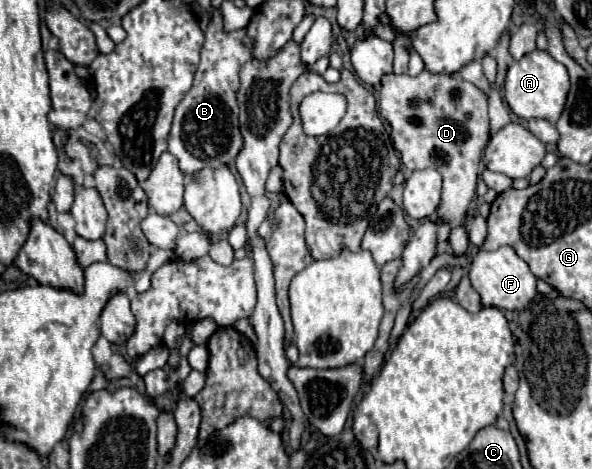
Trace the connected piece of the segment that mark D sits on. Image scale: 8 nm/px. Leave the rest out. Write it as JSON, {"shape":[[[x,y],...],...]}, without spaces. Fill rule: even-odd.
{"shape":[[[427,70],[419,76],[385,74],[381,78],[377,110],[391,126],[389,136],[401,162],[409,170],[435,168],[443,176],[443,194],[437,208],[439,220],[451,228],[463,226],[475,198],[483,150],[489,142],[487,94],[461,76],[431,74]]]}

